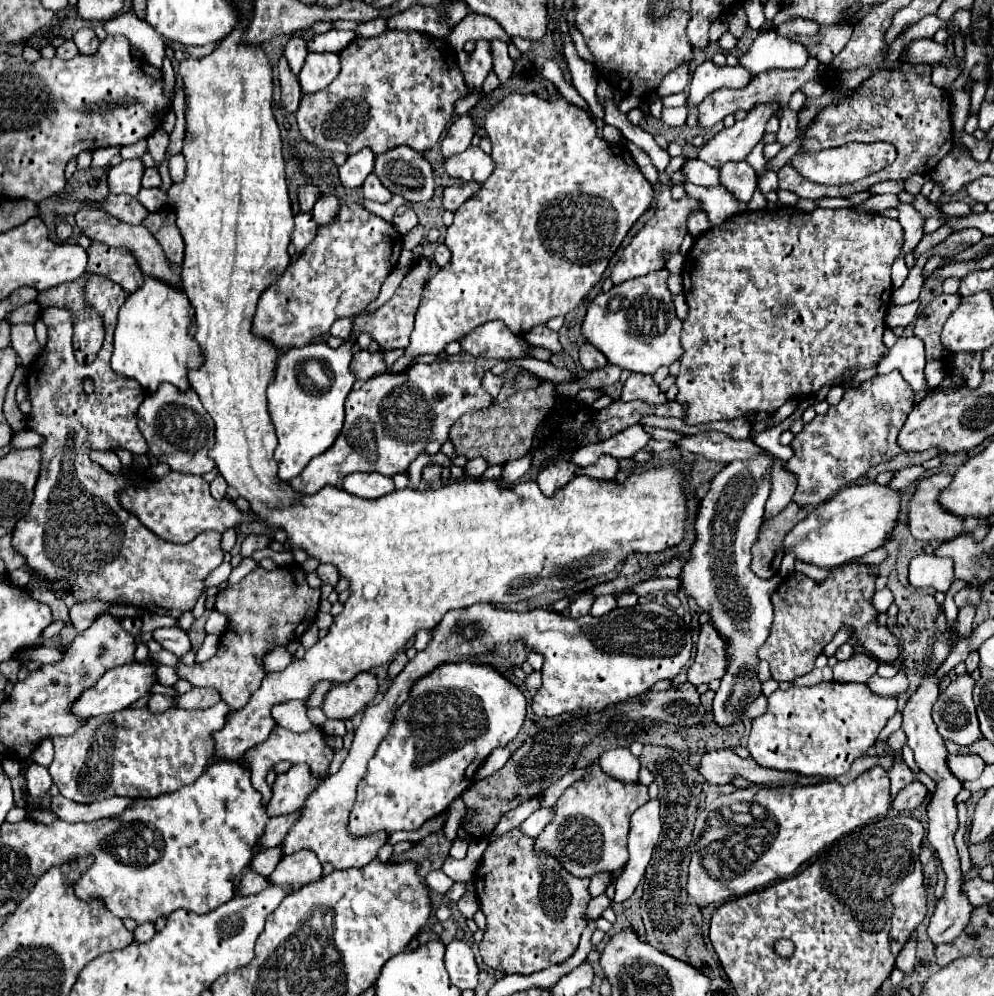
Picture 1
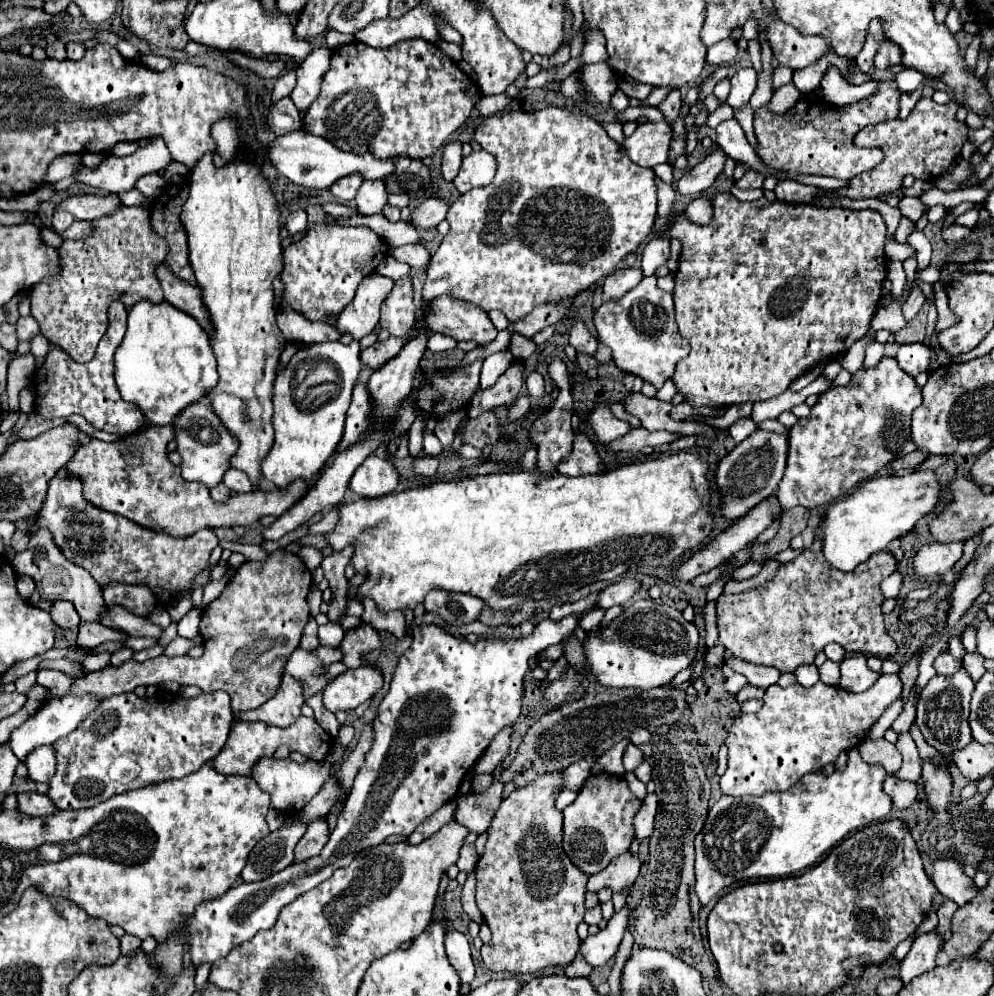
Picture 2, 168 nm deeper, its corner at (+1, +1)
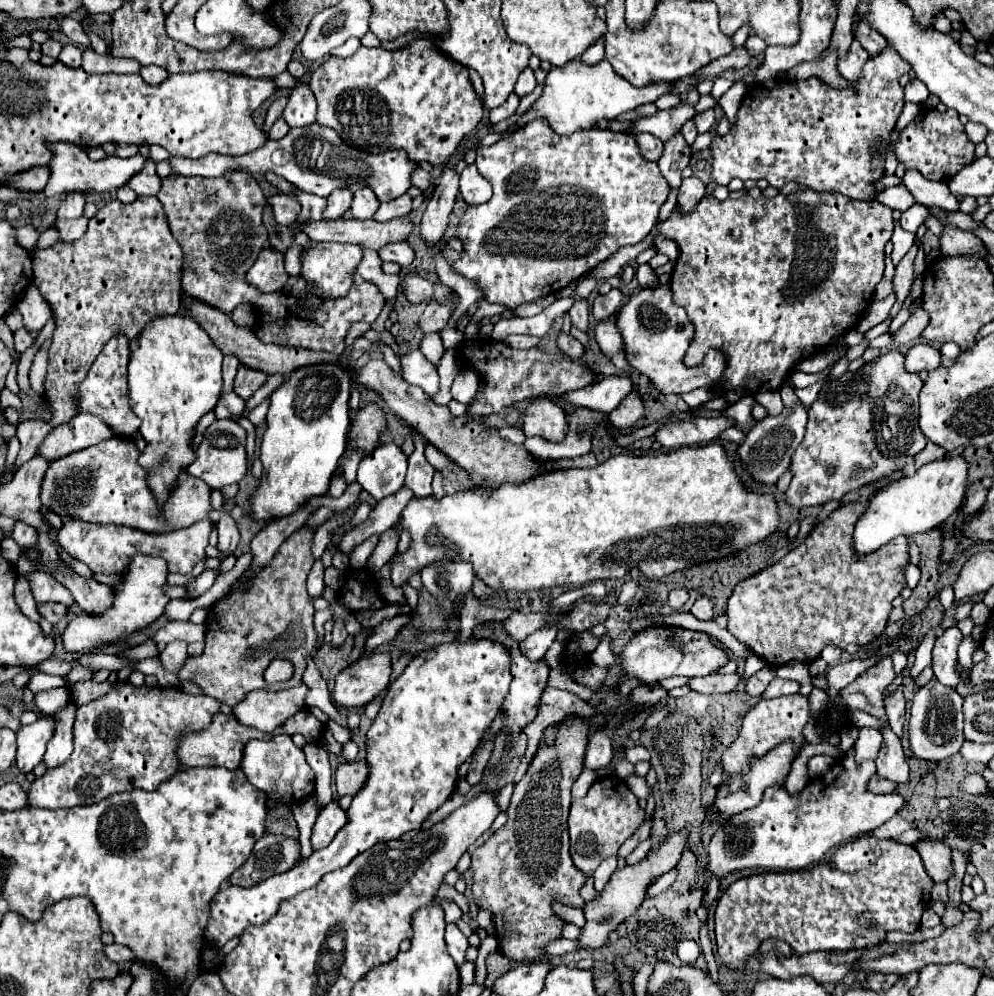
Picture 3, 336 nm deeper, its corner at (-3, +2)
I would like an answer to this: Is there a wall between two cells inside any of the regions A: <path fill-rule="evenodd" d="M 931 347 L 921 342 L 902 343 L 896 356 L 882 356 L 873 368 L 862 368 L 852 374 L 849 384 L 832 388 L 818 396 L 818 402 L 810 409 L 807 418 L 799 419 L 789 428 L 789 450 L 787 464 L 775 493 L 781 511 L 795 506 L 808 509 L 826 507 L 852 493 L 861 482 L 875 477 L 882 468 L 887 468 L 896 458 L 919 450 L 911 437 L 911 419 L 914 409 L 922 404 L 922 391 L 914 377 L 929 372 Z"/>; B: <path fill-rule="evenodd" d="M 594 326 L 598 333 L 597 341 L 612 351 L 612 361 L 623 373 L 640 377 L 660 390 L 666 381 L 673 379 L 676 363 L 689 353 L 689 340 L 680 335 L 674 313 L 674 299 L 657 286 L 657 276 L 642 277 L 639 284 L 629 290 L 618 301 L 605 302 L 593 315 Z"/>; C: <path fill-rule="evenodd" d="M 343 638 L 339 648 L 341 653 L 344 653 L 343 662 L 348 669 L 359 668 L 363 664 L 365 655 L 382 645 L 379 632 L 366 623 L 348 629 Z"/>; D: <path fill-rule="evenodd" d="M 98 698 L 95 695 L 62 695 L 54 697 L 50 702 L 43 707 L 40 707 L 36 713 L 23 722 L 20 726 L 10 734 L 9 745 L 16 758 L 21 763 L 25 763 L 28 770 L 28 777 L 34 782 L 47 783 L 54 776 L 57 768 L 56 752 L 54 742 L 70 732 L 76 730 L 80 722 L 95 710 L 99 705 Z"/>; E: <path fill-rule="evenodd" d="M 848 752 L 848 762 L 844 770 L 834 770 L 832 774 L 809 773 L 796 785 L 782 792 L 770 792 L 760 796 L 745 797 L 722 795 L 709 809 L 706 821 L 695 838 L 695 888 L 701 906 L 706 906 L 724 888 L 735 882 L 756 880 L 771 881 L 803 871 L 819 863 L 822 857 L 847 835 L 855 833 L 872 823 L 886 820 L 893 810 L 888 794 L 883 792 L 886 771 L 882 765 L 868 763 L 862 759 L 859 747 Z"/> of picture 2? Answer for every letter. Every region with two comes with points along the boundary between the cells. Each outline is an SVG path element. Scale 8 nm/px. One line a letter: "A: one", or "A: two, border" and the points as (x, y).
A: two, border (895, 357), (897, 364), (913, 377)
B: one
C: one
D: two, border (52, 745), (42, 744), (36, 747), (24, 759), (25, 762)
E: one

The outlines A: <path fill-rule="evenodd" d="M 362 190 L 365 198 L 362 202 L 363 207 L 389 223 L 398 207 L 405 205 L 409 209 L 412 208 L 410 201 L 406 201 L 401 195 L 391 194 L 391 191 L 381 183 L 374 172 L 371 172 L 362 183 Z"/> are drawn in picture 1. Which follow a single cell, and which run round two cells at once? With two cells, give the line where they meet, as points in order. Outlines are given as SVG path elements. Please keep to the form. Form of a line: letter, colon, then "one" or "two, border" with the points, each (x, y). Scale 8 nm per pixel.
A: two, border (392, 194), (383, 203), (377, 200), (365, 199)

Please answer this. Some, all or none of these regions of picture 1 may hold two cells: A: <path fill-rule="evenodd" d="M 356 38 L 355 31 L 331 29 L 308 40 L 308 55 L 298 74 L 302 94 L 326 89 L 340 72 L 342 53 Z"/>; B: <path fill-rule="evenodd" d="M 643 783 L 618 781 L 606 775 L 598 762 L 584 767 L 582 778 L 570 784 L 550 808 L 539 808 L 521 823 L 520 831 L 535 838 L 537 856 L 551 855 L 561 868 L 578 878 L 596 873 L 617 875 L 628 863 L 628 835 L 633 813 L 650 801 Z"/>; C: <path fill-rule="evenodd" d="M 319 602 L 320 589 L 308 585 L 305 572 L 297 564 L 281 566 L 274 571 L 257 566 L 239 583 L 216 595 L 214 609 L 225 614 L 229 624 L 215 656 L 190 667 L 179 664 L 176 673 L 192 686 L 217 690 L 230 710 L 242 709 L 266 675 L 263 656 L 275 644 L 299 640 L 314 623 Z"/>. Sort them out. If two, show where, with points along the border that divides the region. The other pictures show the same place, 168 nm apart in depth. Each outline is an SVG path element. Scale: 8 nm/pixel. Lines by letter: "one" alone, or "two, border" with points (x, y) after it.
A: two, border (308, 52), (331, 51), (341, 54)
B: two, border (551, 807), (549, 822), (535, 838)
C: one

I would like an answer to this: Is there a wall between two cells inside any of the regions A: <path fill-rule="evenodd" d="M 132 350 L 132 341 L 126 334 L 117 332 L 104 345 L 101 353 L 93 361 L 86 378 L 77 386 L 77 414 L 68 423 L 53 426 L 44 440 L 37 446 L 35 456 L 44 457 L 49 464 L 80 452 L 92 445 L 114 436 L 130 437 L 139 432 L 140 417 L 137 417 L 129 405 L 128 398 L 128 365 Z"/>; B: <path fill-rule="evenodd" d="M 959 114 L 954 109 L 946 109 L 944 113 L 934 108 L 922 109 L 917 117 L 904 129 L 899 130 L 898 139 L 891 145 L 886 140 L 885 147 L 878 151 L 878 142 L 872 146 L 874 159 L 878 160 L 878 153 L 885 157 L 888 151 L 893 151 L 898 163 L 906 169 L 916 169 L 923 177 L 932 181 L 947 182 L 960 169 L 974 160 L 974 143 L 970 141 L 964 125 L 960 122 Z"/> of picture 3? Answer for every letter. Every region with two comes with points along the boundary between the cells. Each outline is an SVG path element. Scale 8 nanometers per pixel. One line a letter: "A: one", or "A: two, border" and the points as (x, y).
A: two, border (77, 413), (82, 411), (90, 412), (97, 416), (115, 435)
B: one

